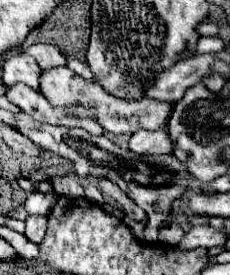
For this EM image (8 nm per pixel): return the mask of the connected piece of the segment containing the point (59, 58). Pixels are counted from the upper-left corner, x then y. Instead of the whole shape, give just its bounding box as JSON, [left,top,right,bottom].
[23,44,65,68]

